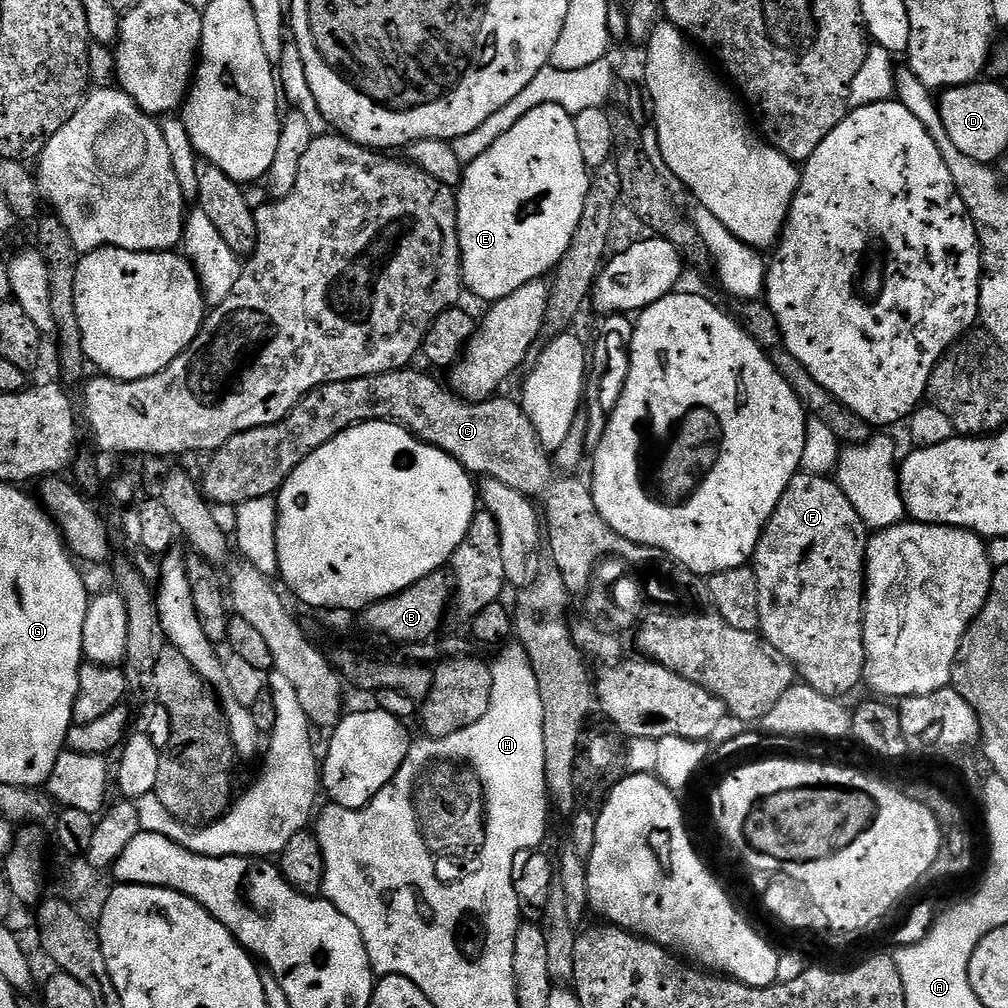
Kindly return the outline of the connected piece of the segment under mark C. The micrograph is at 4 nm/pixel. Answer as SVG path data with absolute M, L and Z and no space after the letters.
M409 366L396 372L383 372L377 376L324 384L300 399L286 414L286 418L270 426L258 426L254 430L234 434L230 442L226 442L207 457L208 465L204 468L204 477L199 477L198 480L201 492L213 506L235 506L242 502L250 502L254 498L275 497L286 478L290 478L290 474L294 474L294 470L298 470L301 462L314 450L318 450L318 446L326 446L326 442L330 442L347 428L366 422L400 424L422 443L432 444L438 450L450 454L450 458L458 461L476 478L506 482L513 486L523 486L525 489L551 482L552 472L554 473L553 457L542 446L530 418L517 401L515 404L512 400L493 398L470 404L449 391L445 385L444 389L434 377L427 376L424 372L415 372L414 369L415 367Z

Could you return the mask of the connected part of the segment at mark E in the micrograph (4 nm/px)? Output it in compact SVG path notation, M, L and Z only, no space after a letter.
M553 104L530 110L482 158L474 158L474 162L467 164L460 179L456 217L465 289L480 300L495 302L514 294L514 290L522 290L530 282L544 280L548 271L549 275L559 267L571 246L590 186L590 170L582 158L573 113Z

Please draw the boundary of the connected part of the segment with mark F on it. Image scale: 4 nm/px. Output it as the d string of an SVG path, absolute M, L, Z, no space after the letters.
M806 471L797 472L795 478L786 486L774 514L766 522L760 535L756 552L750 561L758 578L758 610L760 611L759 631L765 640L778 650L778 654L786 654L786 658L796 667L797 677L808 684L818 694L833 698L844 698L847 692L861 687L864 678L864 585L866 583L866 526L846 494L842 494L839 484L828 476L815 476Z

